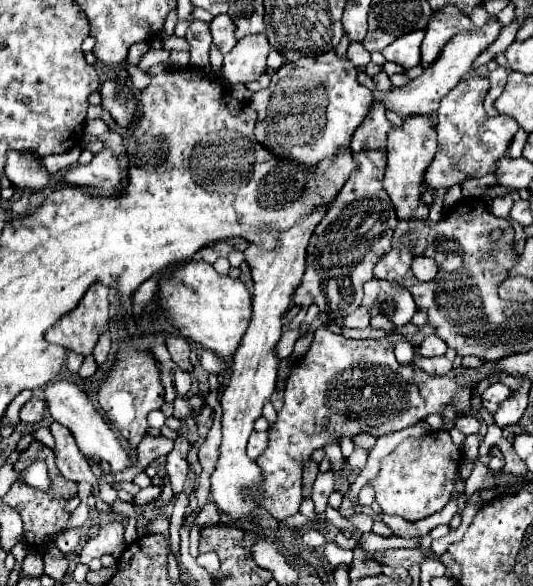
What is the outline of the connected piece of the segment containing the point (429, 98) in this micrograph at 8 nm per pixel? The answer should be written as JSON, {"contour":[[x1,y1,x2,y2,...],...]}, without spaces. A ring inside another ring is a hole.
{"contour":[[492,17,492,21,490,21,486,27,482,27,482,29,474,29,472,33,470,33,470,31,464,31,464,33,456,35,456,37,444,47,442,55,440,55,430,67,426,67,420,77,412,79,412,81,410,81,408,85,404,85,404,87,394,87,392,91,388,91,388,95,382,99,382,103,386,105,388,111,394,111,394,113,400,115,400,117,410,117,412,113,428,113,428,115,432,115,432,113,438,109,442,97,446,97,448,91,452,91,454,85,458,85,458,81,462,81,462,79,468,75,468,71,470,71,474,59,476,59,490,43,494,43,498,35,500,35,500,25,498,25,496,17]]}

